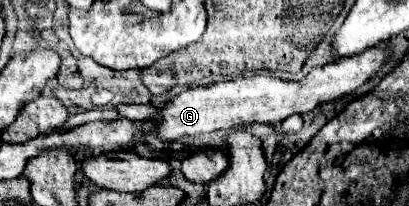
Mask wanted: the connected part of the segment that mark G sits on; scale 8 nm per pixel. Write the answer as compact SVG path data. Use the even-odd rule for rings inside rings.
M380 44L358 56L338 58L330 64L318 66L298 82L256 74L190 88L164 106L162 116L158 118L158 136L162 136L162 140L184 140L186 144L200 144L206 142L206 134L216 130L242 128L248 124L278 124L292 114L306 114L322 104L336 102L342 96L352 94L356 88L376 76L376 72L386 62L386 56L388 50L384 44Z

